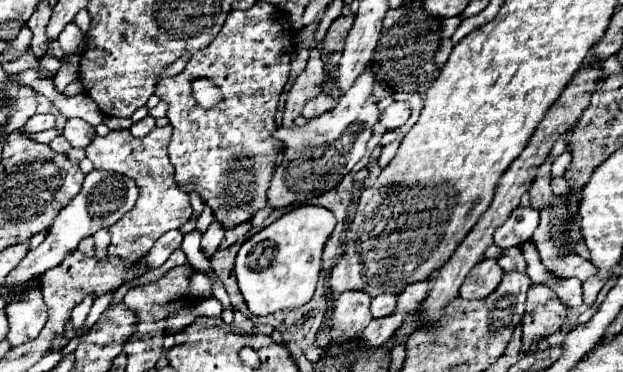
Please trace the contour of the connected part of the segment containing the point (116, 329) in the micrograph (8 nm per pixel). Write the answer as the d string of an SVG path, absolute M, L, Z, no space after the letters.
M123 303L115 305L113 309L107 309L101 319L91 327L87 333L87 339L79 349L87 349L87 345L123 345L133 333L135 325L135 313L129 311Z

